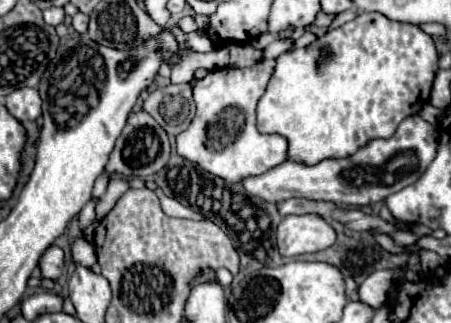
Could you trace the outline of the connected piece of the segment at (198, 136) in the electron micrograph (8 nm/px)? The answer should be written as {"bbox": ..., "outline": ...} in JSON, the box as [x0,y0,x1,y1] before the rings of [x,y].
{"bbox":[177,60,287,182],"outline":[[[261,60],[251,68],[227,66],[227,68],[207,72],[207,76],[201,78],[193,88],[197,110],[189,128],[177,134],[177,154],[189,162],[195,162],[205,172],[223,178],[225,182],[241,182],[247,176],[265,174],[267,170],[283,164],[287,158],[287,140],[277,134],[259,134],[255,126],[255,106],[259,98],[265,94],[273,68],[275,68],[275,60]]]}

